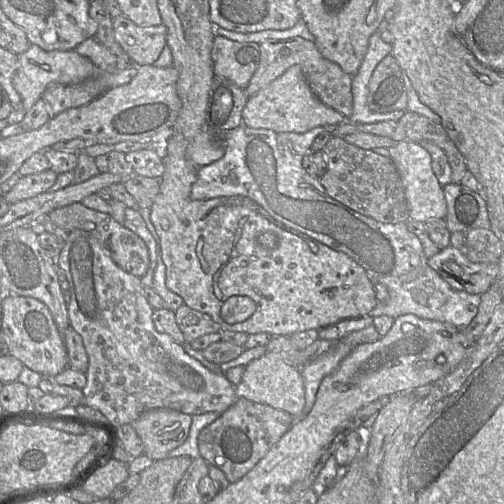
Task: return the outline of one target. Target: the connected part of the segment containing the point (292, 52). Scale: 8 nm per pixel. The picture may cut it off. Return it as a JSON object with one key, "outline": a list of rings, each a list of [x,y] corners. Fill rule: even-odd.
{"outline":[[[293,37],[283,41],[266,40],[259,45],[260,62],[245,89],[249,97],[280,77],[291,66],[299,65],[311,90],[323,104],[342,113],[346,118],[351,116],[353,111],[352,76],[344,72],[338,64],[326,59],[314,42],[301,37]]]}

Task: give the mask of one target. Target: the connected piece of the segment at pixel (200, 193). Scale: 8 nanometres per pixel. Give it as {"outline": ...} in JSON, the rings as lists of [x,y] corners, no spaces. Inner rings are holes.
{"outline":[[[240,125],[221,136],[225,153],[211,164],[197,168],[197,179],[192,185],[192,200],[208,200],[217,197],[242,196],[262,207],[275,221],[287,228],[306,234],[329,248],[342,252],[358,263],[375,284],[384,284],[389,291],[389,300],[379,303],[369,313],[372,318],[389,316],[393,319],[405,314],[414,314],[421,319],[453,324],[457,328],[467,327],[478,313],[481,295],[453,289],[434,269],[428,265],[419,238],[411,233],[406,223],[387,224],[360,214],[331,198],[319,178],[308,174],[302,165],[303,157],[311,151],[316,137],[335,127],[316,127],[305,133],[275,132],[270,129],[255,129]]]}

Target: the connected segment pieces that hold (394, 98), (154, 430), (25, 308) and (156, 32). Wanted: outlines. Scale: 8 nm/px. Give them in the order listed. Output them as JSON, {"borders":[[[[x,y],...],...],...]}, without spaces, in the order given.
{"borders":[[[[391,54],[374,69],[368,84],[367,106],[372,112],[407,111],[407,91],[404,71]]],[[[171,408],[146,411],[132,423],[142,440],[144,454],[153,461],[169,457],[169,453],[188,438],[192,416]]],[[[10,294],[2,301],[1,328],[6,336],[9,354],[18,358],[27,368],[42,376],[55,377],[68,367],[68,353],[63,335],[49,308],[42,301]]],[[[121,14],[112,21],[114,38],[138,67],[152,65],[166,45],[165,25],[142,27]]]]}

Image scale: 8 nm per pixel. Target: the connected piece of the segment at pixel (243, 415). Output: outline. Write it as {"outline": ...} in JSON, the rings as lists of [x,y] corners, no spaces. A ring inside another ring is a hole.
{"outline":[[[238,398],[232,406],[200,432],[198,436],[200,456],[210,465],[220,468],[230,483],[235,483],[266,455],[294,422],[295,417],[286,411],[246,398]]]}

